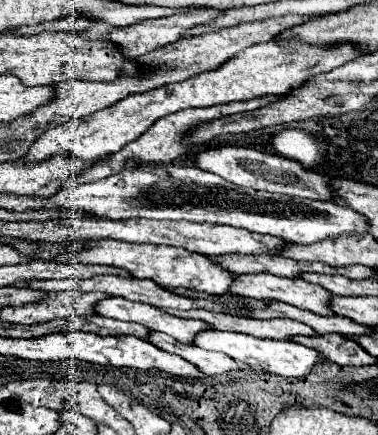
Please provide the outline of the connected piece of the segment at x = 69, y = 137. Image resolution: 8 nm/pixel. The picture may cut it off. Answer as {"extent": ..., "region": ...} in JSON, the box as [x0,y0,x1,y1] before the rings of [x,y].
{"extent":[22,41,360,163],"region":[[[300,41],[260,43],[230,57],[216,71],[206,71],[202,75],[194,75],[180,83],[170,83],[154,91],[130,95],[118,101],[116,105],[96,111],[94,115],[88,115],[86,119],[74,119],[74,121],[62,123],[60,127],[52,127],[42,137],[36,139],[36,143],[30,147],[30,151],[22,159],[28,163],[44,161],[64,151],[70,151],[84,161],[102,159],[114,151],[120,151],[126,143],[138,139],[150,125],[154,125],[158,119],[170,113],[190,109],[190,107],[210,107],[210,105],[232,103],[232,101],[248,101],[248,99],[266,97],[266,95],[284,95],[292,91],[294,87],[302,85],[308,77],[318,73],[328,73],[334,67],[340,67],[342,63],[348,63],[350,59],[358,55],[360,53],[352,45],[310,47],[308,43],[300,43]]]}

